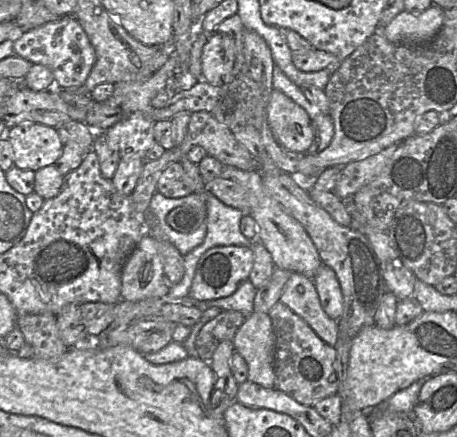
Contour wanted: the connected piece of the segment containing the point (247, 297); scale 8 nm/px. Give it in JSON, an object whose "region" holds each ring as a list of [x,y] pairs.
{"region":[[[247,279],[228,297],[208,301],[196,301],[190,297],[186,297],[183,300],[177,300],[177,303],[194,305],[202,311],[211,307],[217,307],[222,311],[235,310],[241,312],[247,318],[253,312],[253,302],[257,290]]]}

